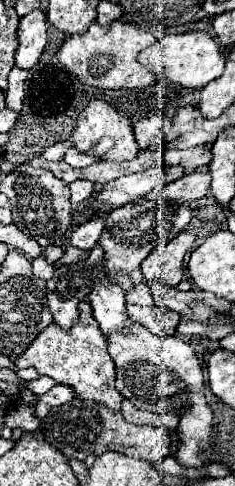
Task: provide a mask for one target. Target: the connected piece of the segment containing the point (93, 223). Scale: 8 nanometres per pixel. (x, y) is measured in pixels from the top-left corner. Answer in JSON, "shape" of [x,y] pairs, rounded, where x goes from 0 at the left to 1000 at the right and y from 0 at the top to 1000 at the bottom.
{"shape":[[[391,447],[306,475],[306,496],[298,500],[332,512],[391,512],[417,500],[417,488],[426,488],[434,471],[443,471],[443,455],[426,447]]]}

